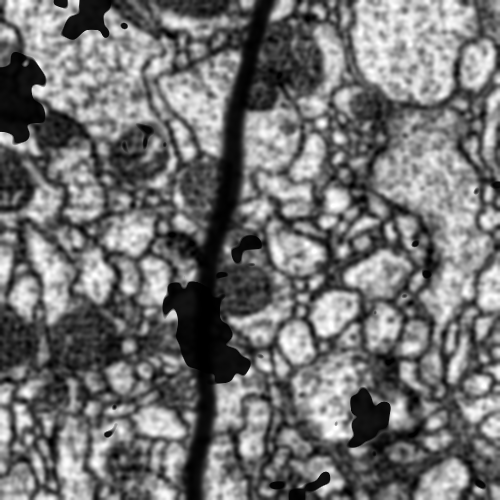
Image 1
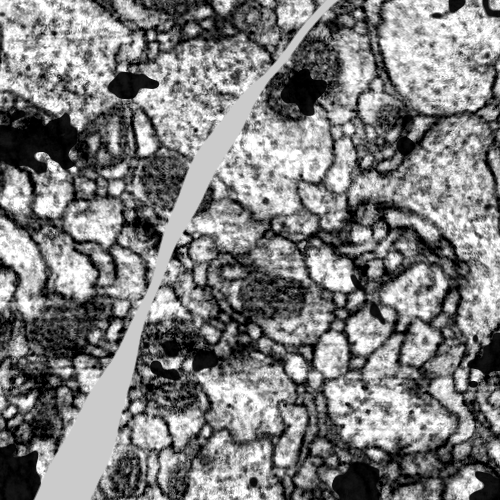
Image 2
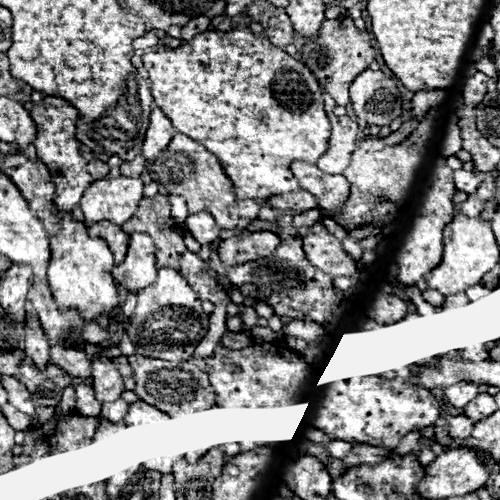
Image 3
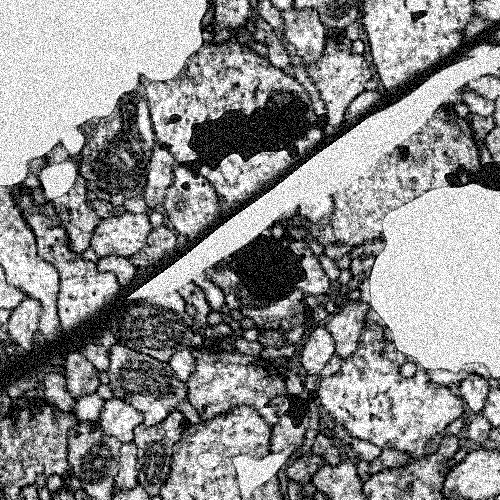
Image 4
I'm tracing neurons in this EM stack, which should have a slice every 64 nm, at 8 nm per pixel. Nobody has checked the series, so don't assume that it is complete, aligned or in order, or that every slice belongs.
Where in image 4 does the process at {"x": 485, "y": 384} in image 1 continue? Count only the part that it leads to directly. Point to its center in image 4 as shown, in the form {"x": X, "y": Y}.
{"x": 474, "y": 392}

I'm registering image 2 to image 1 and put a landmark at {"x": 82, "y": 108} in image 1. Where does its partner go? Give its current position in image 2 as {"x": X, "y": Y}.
{"x": 55, "y": 98}

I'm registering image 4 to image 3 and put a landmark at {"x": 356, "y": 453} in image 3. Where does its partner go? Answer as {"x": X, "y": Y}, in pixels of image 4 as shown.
{"x": 385, "y": 459}

